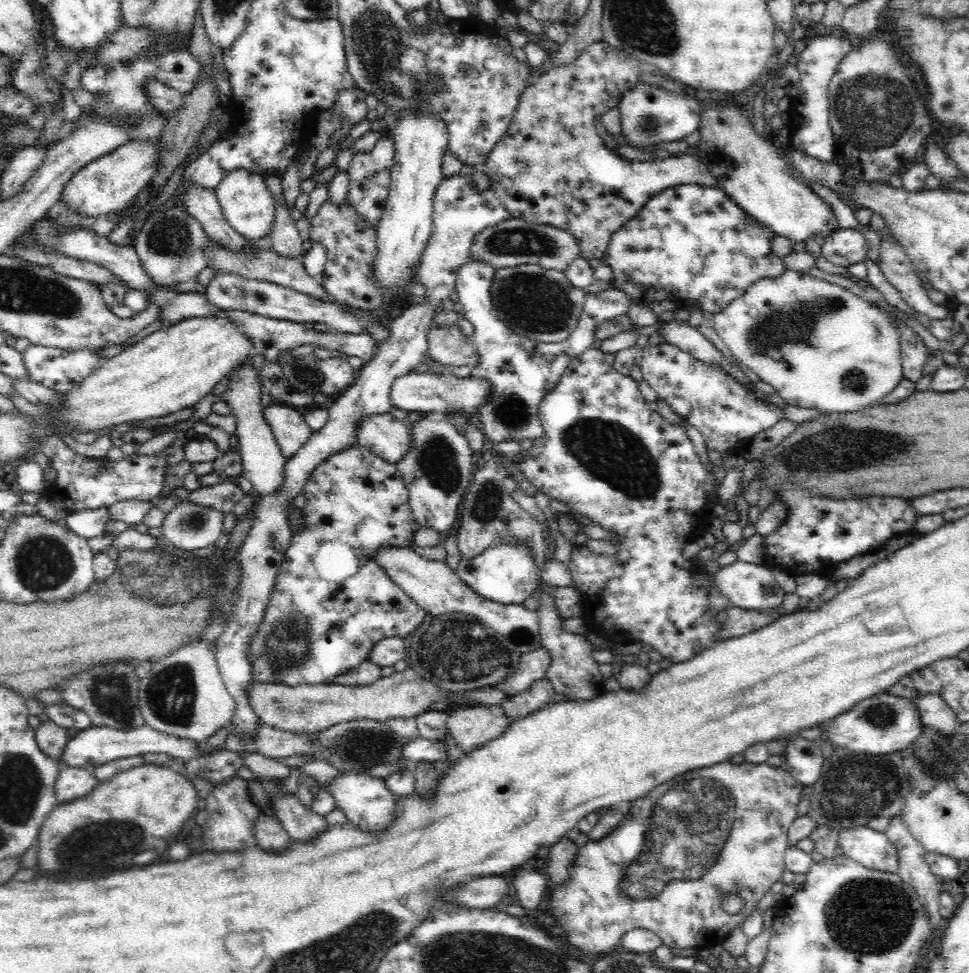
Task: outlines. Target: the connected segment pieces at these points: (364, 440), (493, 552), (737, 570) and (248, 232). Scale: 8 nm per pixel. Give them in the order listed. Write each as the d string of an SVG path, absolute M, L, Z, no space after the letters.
M391 413L362 416L356 443L389 463L396 463L410 448L412 435L406 422Z
M524 545L488 548L484 554L474 556L470 562L461 562L457 576L480 599L504 606L524 605L524 602L535 594L538 586L538 569L534 566L534 561L530 559Z
M730 562L730 566L721 568L716 578L712 578L715 588L728 598L731 606L744 610L754 610L756 612L778 612L781 607L785 607L784 602L787 593L784 592L774 579L772 572L768 572L766 567L756 564L744 564L740 562Z
M244 168L226 172L218 182L215 195L226 222L246 239L258 239L272 231L274 220L274 199L259 173L250 173Z

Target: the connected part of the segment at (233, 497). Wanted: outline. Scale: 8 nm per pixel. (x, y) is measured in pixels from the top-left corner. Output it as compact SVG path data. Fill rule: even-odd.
M220 483L195 490L188 501L210 507L220 513L233 513L236 504L240 504L247 496L240 487L232 483Z

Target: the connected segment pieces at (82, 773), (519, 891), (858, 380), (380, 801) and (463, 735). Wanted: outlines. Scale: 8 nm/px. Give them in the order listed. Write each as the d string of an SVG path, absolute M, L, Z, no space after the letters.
M59 767L54 793L57 794L58 805L72 803L89 794L98 784L92 767L70 768Z
M517 870L522 872L522 876L514 882L514 899L516 904L527 907L528 909L537 908L542 894L546 894L545 888L549 888L549 878L537 873L536 871L529 872L528 870Z
M788 269L780 276L770 277L769 279L757 280L742 296L733 300L726 305L721 312L714 314L714 318L710 322L715 332L722 339L722 342L728 346L730 352L737 359L740 366L753 370L762 382L770 384L774 388L775 393L790 406L798 406L808 410L818 410L819 412L848 414L848 412L859 412L866 407L876 405L878 400L884 400L888 395L892 394L892 390L900 384L903 379L902 357L902 341L900 341L900 329L896 327L895 320L885 314L878 306L869 303L864 298L842 288L837 284L822 280L809 272L799 272L793 269Z
M338 773L332 780L325 781L328 794L336 806L344 809L347 821L358 828L371 830L373 834L382 832L396 819L396 801L385 780L366 773Z
M503 706L457 707L448 712L447 732L464 752L498 738L510 721Z

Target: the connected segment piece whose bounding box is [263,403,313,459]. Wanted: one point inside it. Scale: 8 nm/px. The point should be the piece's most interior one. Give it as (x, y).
(291, 432)

